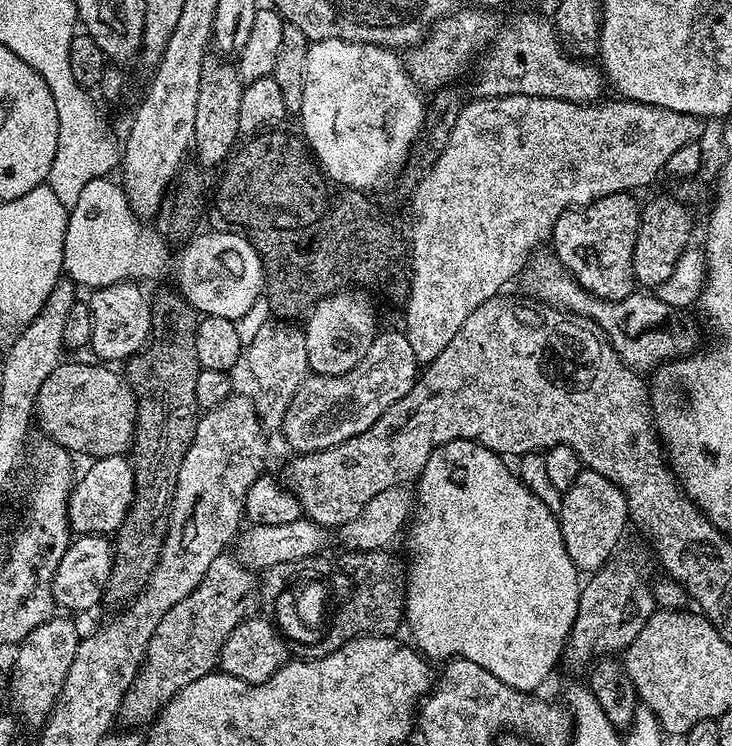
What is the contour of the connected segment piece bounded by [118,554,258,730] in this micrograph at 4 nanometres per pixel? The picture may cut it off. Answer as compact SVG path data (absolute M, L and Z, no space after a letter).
M235 555L214 558L210 570L206 570L195 590L158 622L148 643L144 663L122 698L119 723L128 730L151 725L165 706L183 688L190 686L190 682L198 682L198 678L217 671L226 638L241 622L249 619L251 612L248 611L255 604L258 604L257 573L240 563Z

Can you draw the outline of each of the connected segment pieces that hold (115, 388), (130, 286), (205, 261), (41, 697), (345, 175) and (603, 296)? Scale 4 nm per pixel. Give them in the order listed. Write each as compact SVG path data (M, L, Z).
M91 363L58 365L38 390L34 420L69 453L85 452L92 456L88 458L119 456L131 449L136 435L136 396L127 379L112 369L115 367Z
M136 282L111 284L95 289L91 293L92 342L90 352L100 362L127 362L136 353L141 352L149 343L152 334L152 309L149 297L144 297L141 285Z
M239 231L212 232L184 248L176 264L176 280L185 300L204 316L239 321L247 316L266 288L266 269L260 253Z
M64 614L53 615L52 619L35 628L14 652L14 667L11 672L13 671L12 700L17 708L15 711L37 726L43 725L56 709L82 639L82 632L76 629L75 622L67 620L72 618L60 615Z
M338 39L315 41L309 45L306 72L308 79L304 83L303 106L300 111L300 118L302 118L302 126L304 128L302 134L311 153L319 161L321 168L327 173L329 179L332 180L333 183L359 192L373 189L370 187L379 182L380 176L384 175L387 170L398 167L407 158L410 148L412 150L415 145L414 140L416 136L418 138L421 135L428 118L428 113L426 114L426 108L422 98L423 93L405 70L403 59L395 51L378 47L376 44L350 43L347 40Z
M626 192L603 196L600 200L563 212L552 227L551 251L573 279L599 300L621 300L634 291L632 259L642 211L641 205L636 205L636 198Z

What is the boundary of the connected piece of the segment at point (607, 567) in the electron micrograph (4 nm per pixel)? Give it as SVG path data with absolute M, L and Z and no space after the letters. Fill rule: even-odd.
M612 558L587 577L580 590L578 614L562 653L563 663L572 668L587 669L594 658L623 653L638 638L653 612L657 611L649 581L644 581L640 568L628 560Z

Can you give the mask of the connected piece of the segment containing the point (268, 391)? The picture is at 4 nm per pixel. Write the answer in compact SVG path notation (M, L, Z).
M267 321L256 332L254 340L247 345L246 364L247 360L250 374L258 388L258 394L253 397L256 415L267 429L279 429L298 386L309 371L303 329L292 322Z

